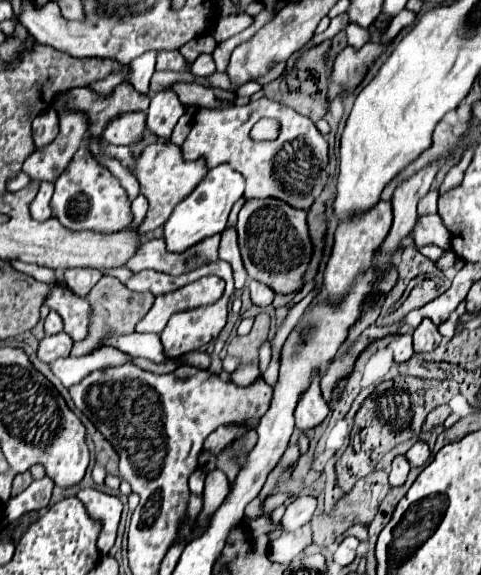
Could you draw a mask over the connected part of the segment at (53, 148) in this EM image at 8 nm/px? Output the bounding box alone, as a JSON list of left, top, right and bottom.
[23,112,87,182]

